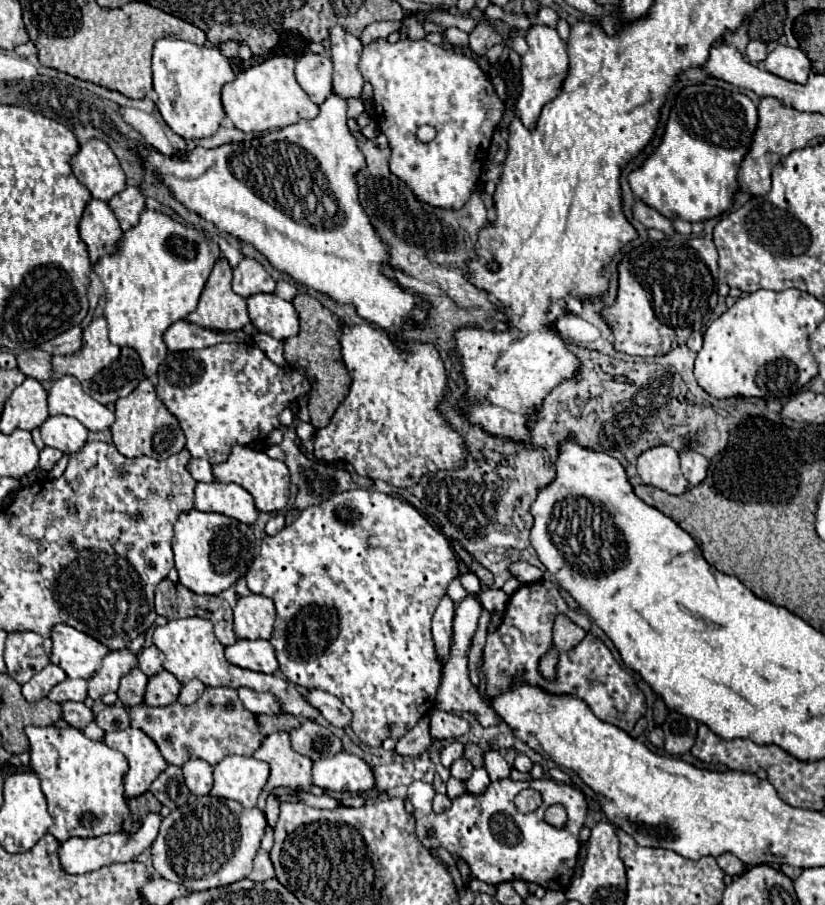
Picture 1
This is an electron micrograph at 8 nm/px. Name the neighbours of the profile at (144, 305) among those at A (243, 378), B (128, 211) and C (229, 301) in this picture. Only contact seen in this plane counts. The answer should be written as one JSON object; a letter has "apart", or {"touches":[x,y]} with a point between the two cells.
{"A":{"touches":[160,364]},"B":{"touches":[137,223]},"C":{"touches":[203,287]}}

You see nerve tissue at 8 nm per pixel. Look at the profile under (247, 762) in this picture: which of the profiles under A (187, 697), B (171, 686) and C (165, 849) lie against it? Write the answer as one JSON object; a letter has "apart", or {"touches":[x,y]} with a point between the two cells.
{"A":"apart","B":"apart","C":{"touches":[232,799]}}

